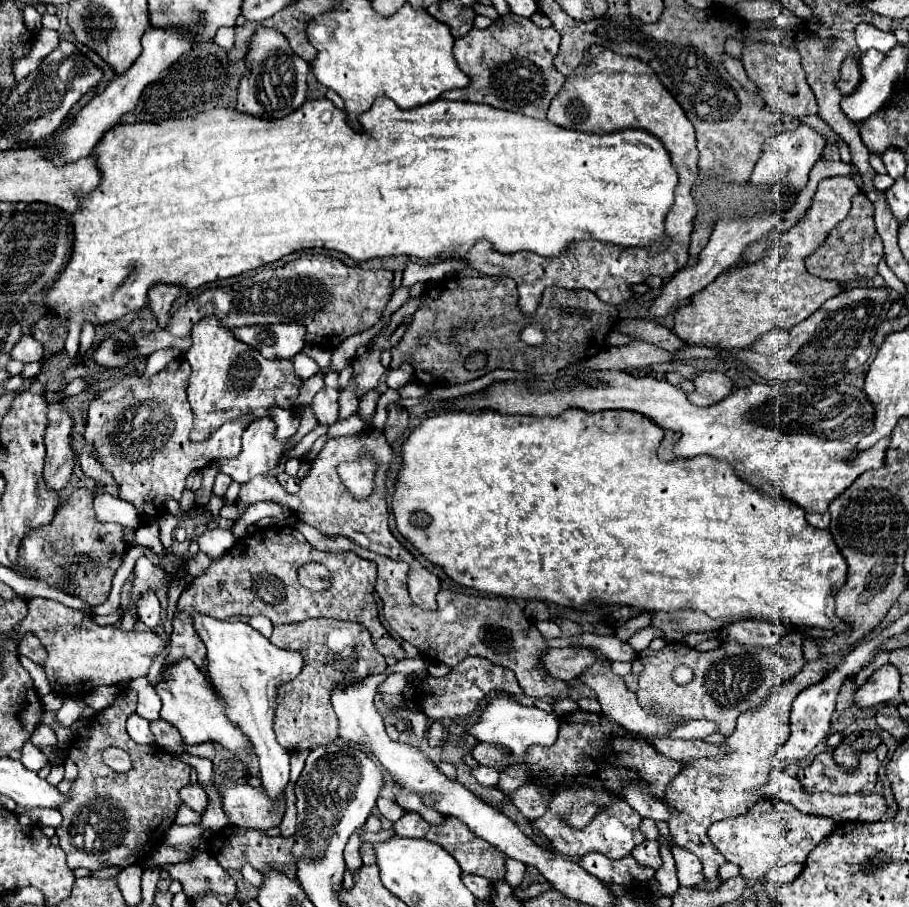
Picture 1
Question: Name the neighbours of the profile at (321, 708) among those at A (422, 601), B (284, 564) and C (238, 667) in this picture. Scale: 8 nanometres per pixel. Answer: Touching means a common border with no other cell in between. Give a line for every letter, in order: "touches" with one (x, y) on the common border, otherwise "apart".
A: apart
B: touches (340, 619)
C: touches (278, 689)

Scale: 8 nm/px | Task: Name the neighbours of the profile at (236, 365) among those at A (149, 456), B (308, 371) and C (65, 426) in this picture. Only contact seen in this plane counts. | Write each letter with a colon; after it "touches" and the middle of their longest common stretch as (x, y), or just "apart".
A: touches (192, 411)
B: touches (295, 371)
C: apart

